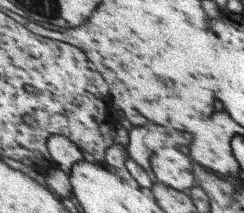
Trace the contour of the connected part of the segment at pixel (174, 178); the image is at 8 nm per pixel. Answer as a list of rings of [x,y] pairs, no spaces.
[[[177,149],[157,150],[151,158],[151,172],[156,182],[171,185],[175,189],[191,189],[196,185],[196,175],[193,173],[193,159]]]

